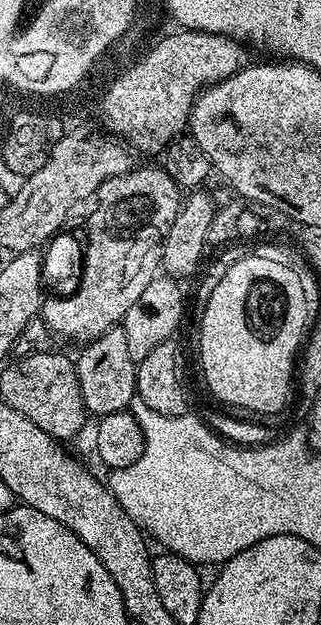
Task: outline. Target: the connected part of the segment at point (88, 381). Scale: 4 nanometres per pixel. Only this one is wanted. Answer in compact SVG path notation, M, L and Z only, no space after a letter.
M120 327L104 331L95 341L81 346L82 354L76 357L76 368L80 381L80 395L84 399L87 414L101 419L122 410L129 410L130 400L138 392L138 366L128 352L128 339Z

